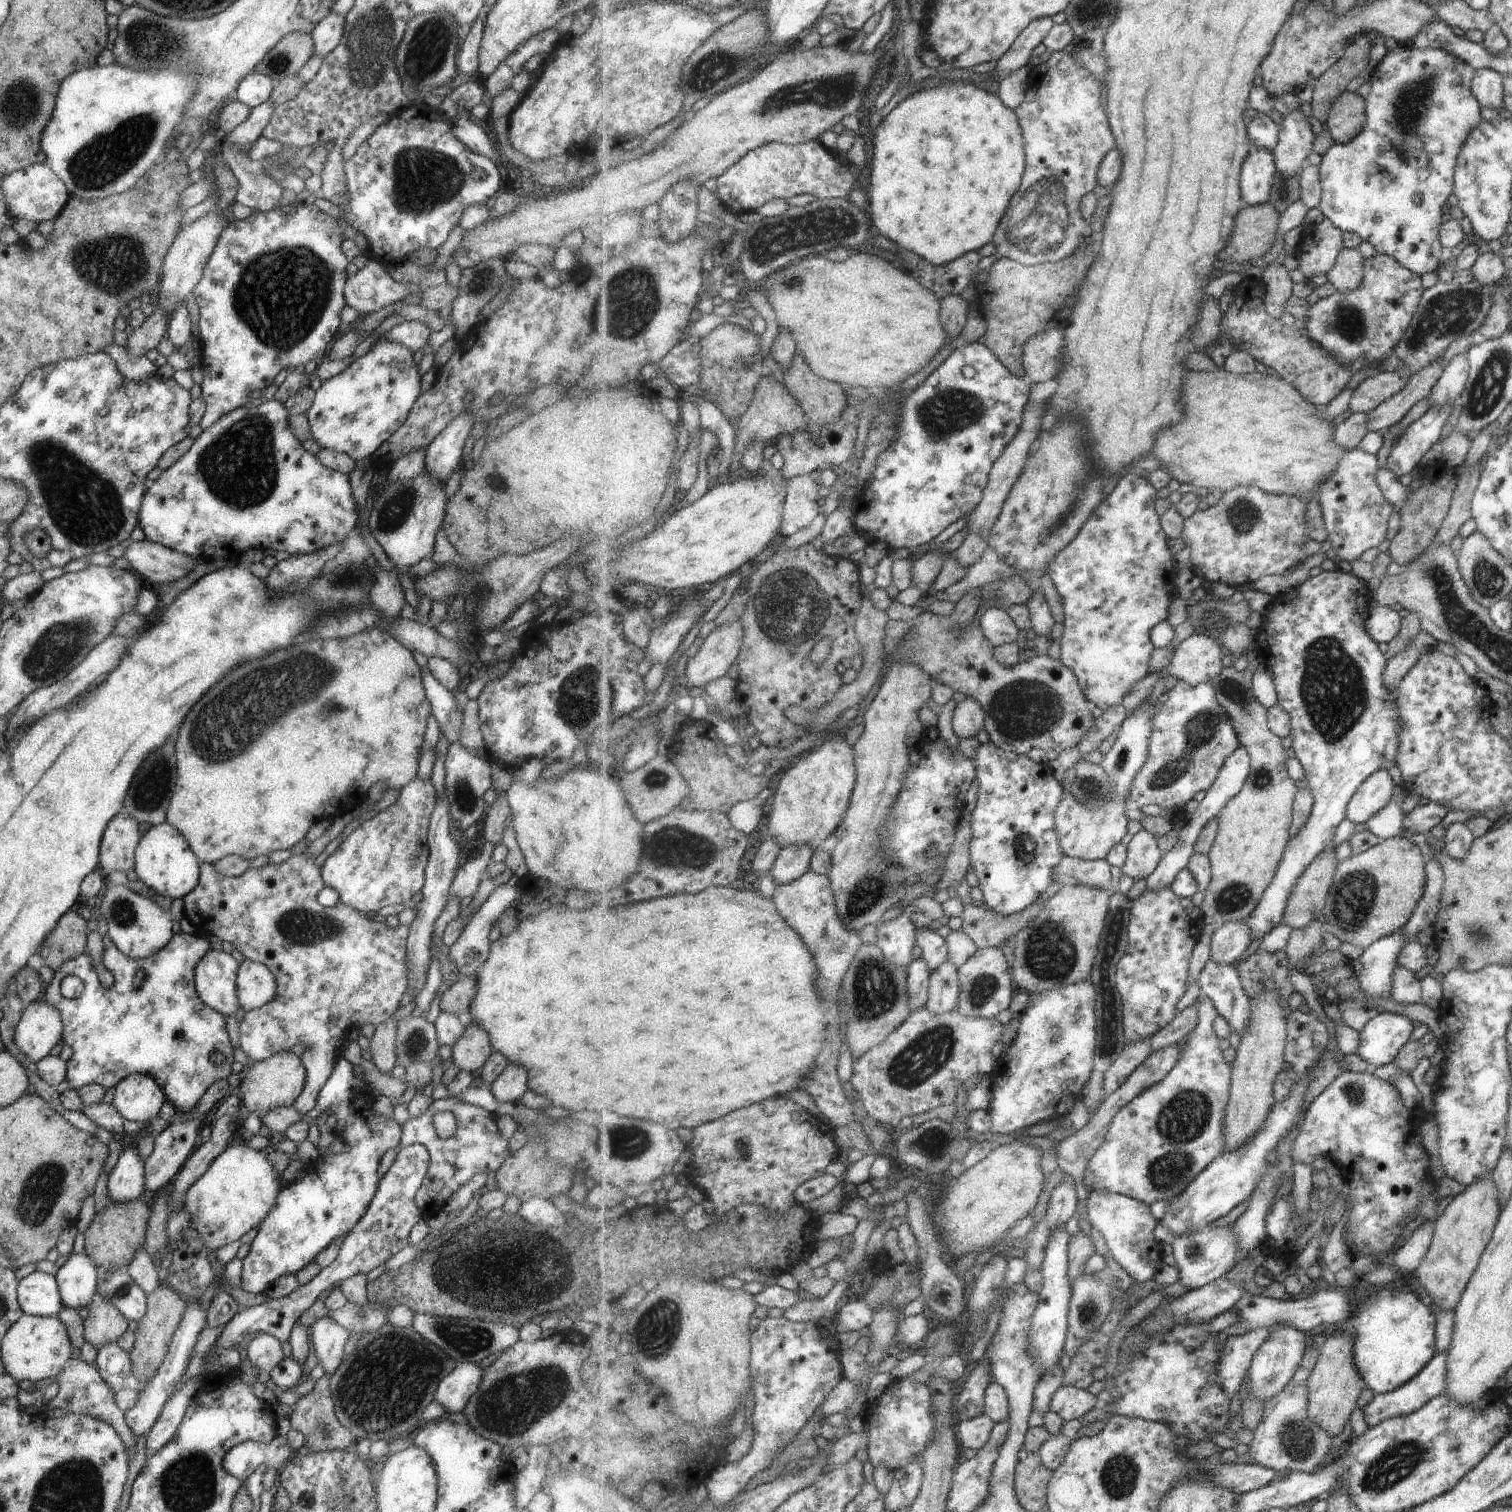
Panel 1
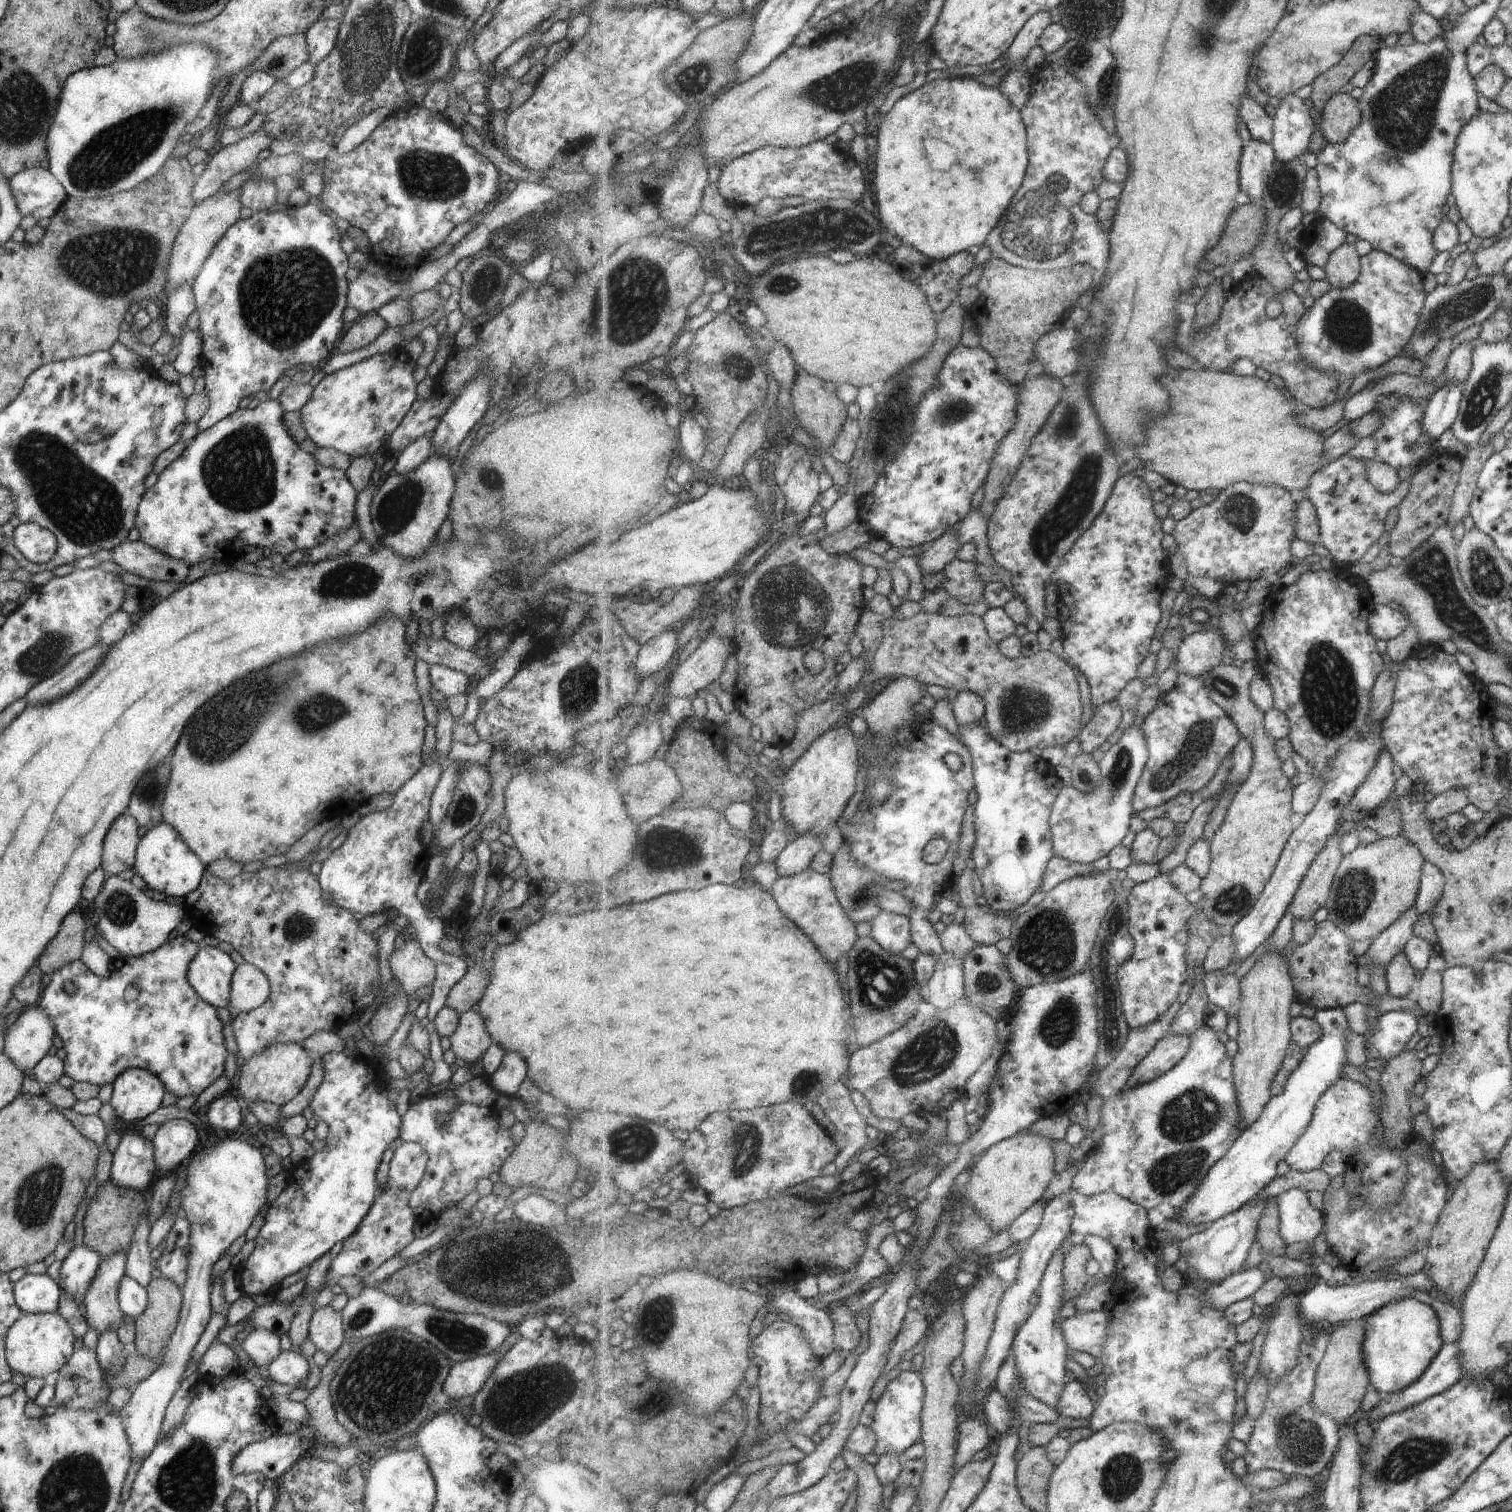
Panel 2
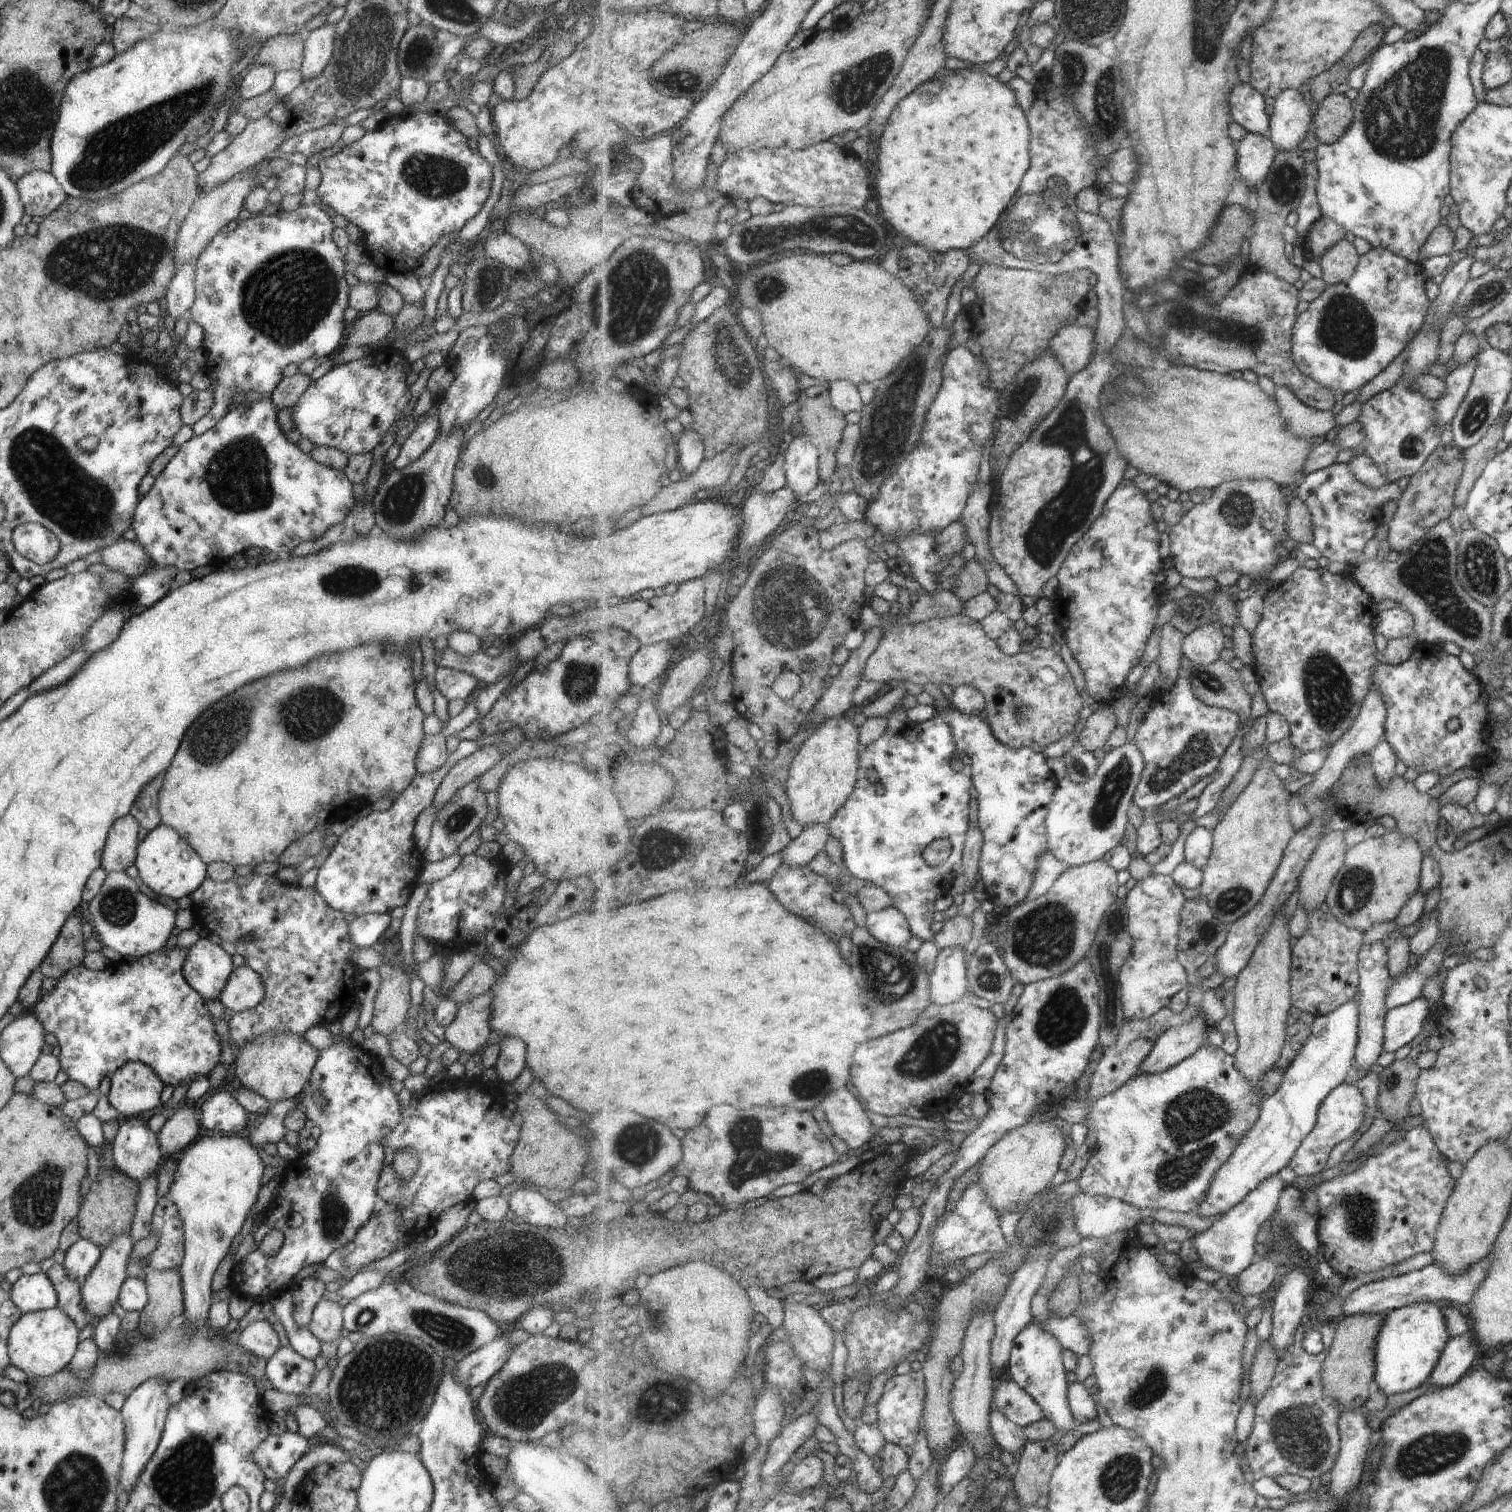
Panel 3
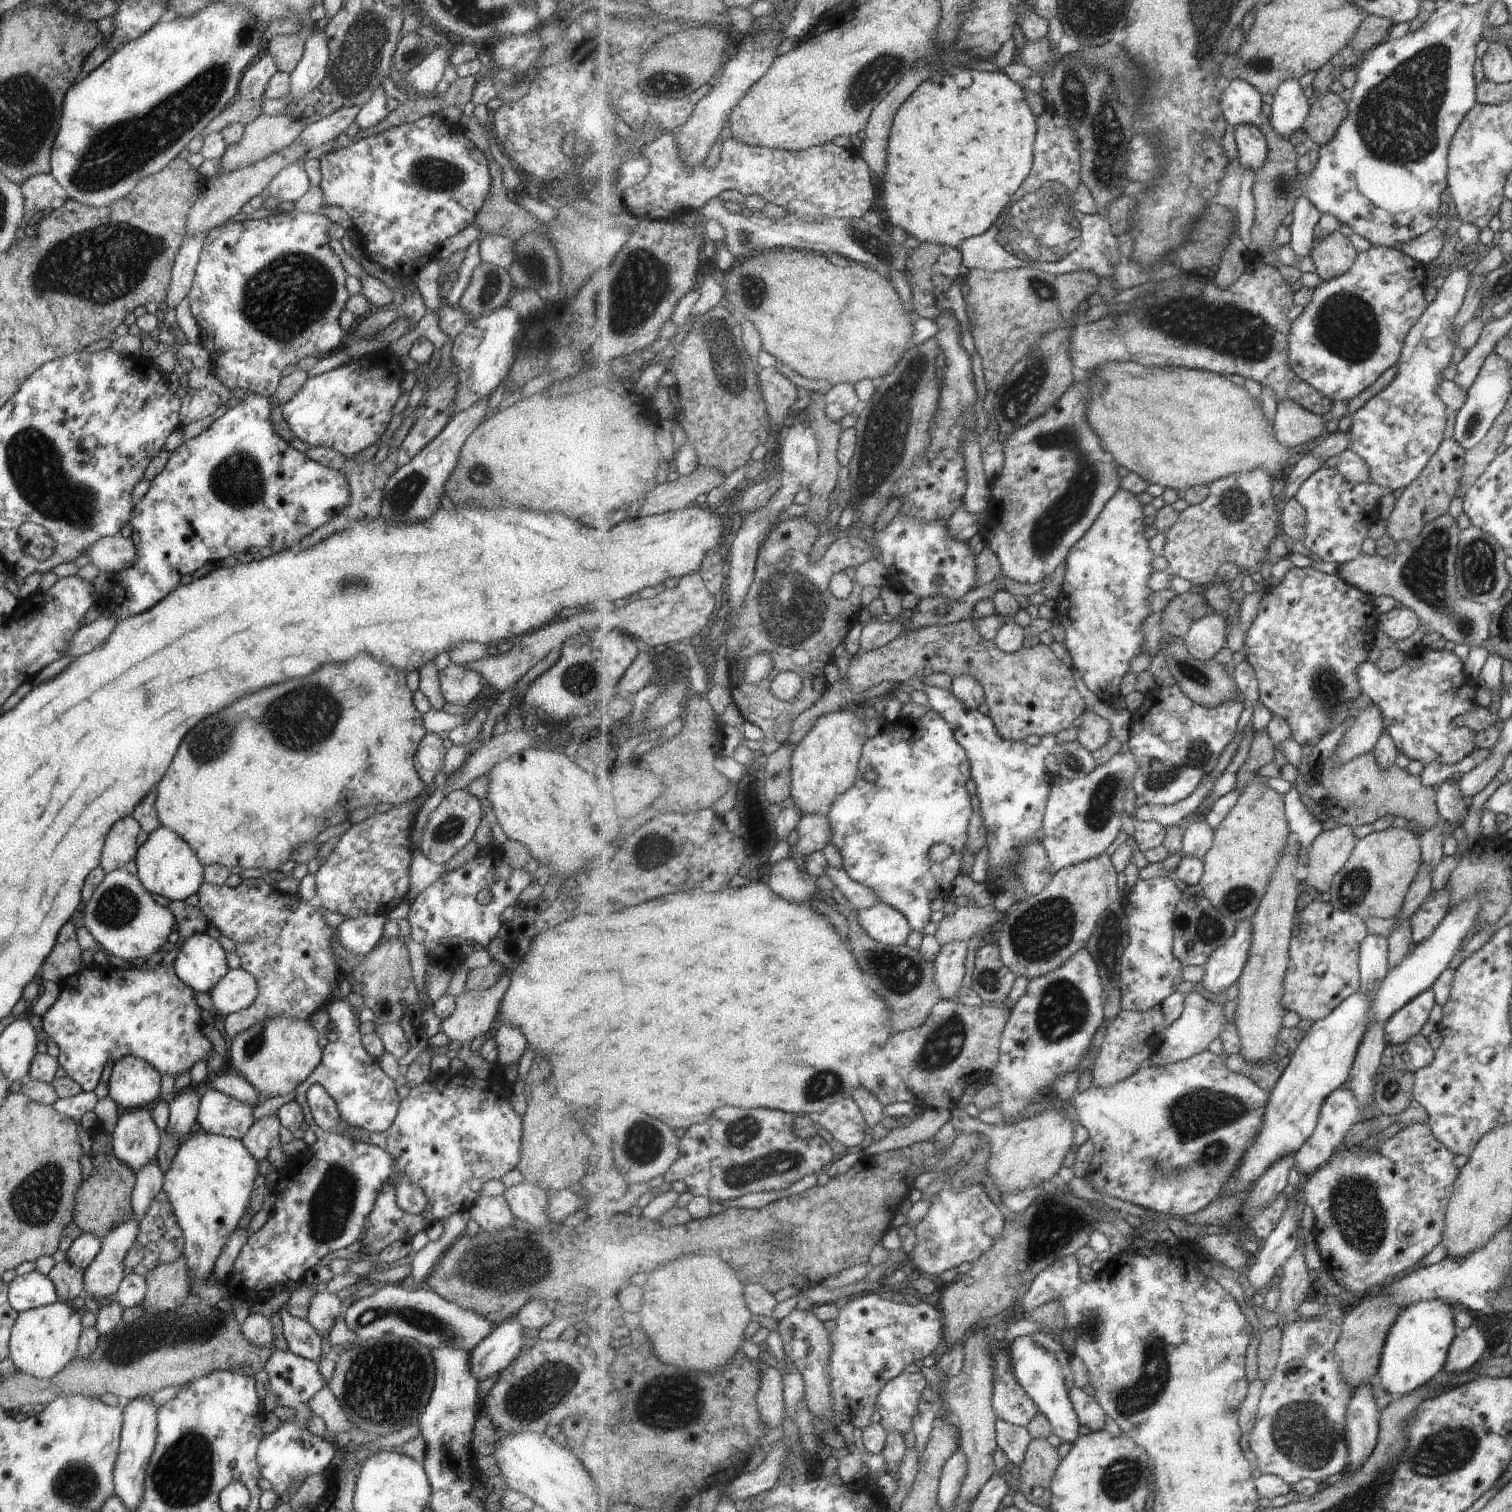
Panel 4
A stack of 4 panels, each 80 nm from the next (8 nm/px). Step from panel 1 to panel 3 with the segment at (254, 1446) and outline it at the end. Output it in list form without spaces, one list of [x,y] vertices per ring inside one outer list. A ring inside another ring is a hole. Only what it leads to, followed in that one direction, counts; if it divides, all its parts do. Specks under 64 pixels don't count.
[[[285,1430],[280,1435],[267,1435],[250,1457],[265,1478],[280,1484],[291,1466],[309,1451],[305,1437]]]

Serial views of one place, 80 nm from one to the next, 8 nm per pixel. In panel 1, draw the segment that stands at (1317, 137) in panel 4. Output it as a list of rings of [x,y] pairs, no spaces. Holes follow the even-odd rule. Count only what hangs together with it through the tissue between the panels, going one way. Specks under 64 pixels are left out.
[[[1346,91],[1333,102],[1324,128],[1335,143],[1348,144],[1361,133],[1367,122],[1366,98]]]

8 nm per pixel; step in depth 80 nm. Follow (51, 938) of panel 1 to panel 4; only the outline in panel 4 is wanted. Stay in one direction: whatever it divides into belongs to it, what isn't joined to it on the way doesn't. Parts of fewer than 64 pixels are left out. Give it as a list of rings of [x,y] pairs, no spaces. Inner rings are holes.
[[[71,920],[61,926],[53,950],[40,967],[39,976],[43,981],[59,984],[80,970],[82,950],[77,943],[76,931]]]

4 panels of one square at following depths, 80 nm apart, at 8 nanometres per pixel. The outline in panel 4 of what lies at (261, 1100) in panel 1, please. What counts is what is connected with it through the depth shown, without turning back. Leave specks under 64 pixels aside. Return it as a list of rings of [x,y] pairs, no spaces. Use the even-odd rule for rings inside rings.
[[[265,1018],[227,1039],[227,1066],[241,1074],[260,1097],[291,1096],[297,1084],[301,1084],[321,1060],[317,1035],[308,1018]]]

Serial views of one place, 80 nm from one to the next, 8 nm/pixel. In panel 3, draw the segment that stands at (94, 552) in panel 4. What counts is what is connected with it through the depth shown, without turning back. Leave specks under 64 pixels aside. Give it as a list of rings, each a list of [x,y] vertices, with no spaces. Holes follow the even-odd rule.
[[[119,537],[97,551],[101,554],[101,563],[127,577],[145,573],[146,567],[150,564],[145,550],[136,540],[130,541]]]

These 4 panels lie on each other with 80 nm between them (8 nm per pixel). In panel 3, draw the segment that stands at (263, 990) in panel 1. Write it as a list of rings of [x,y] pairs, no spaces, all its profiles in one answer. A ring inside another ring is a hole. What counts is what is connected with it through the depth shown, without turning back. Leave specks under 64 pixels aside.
[[[246,965],[234,967],[227,978],[218,1001],[227,1011],[239,1013],[261,1003],[264,998],[264,985],[260,974]]]

